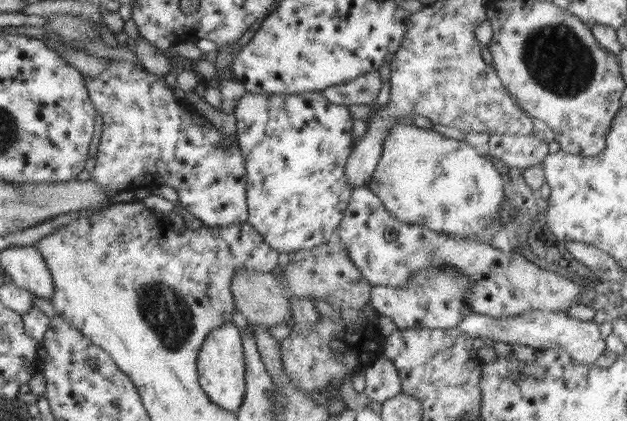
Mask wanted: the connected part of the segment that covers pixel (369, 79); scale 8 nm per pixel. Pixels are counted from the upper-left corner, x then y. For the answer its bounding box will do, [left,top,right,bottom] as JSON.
[321,70,381,106]

